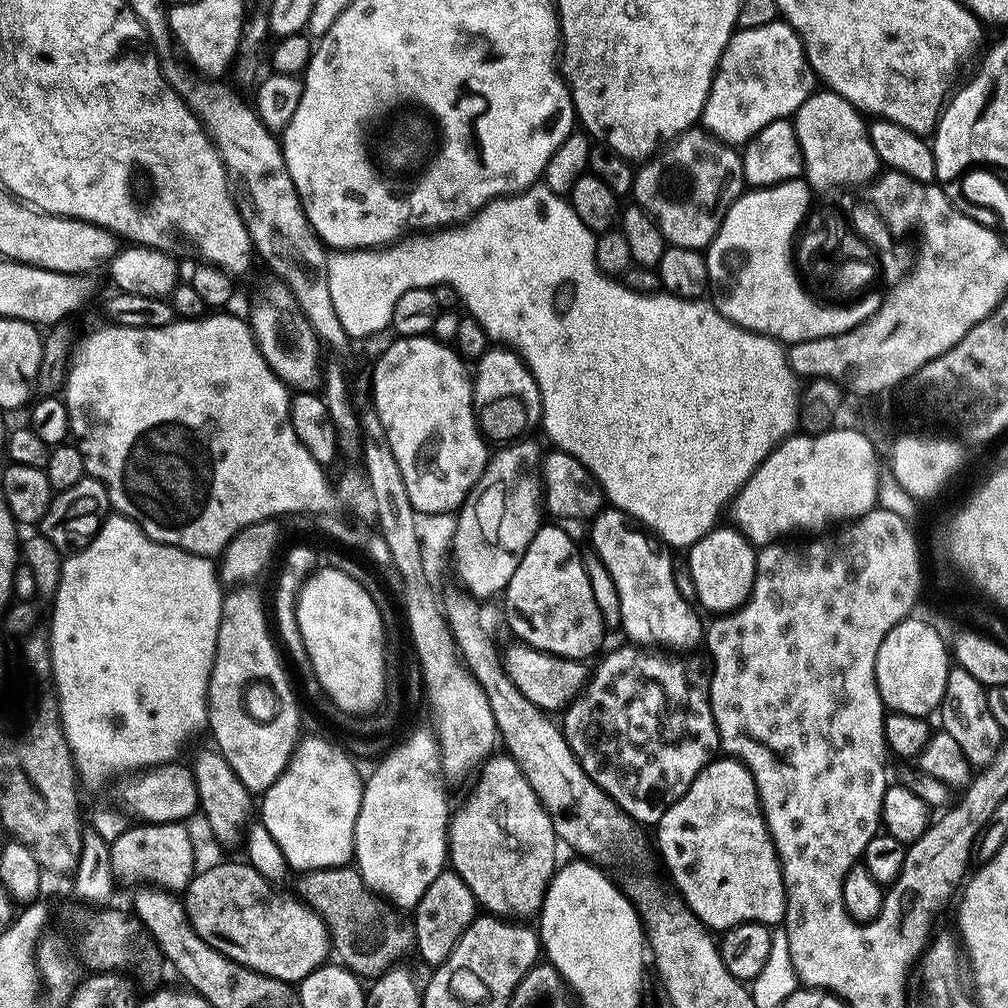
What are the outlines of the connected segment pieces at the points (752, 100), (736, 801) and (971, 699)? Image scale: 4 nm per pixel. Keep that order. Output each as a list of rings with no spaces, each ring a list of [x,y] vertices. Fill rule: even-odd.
[[[787,22],[740,28],[733,32],[712,76],[702,127],[724,144],[743,146],[770,122],[795,117],[798,106],[817,88],[818,77],[806,58],[804,43]]]
[[[731,758],[711,760],[697,774],[694,782],[690,782],[690,790],[686,790],[686,794],[682,794],[682,798],[678,798],[678,802],[674,802],[666,814],[662,814],[654,832],[655,847],[656,844],[660,847],[660,856],[672,875],[671,883],[675,891],[679,892],[690,910],[694,910],[694,914],[707,928],[723,934],[739,924],[783,925],[786,894],[780,855],[776,852],[768,824],[764,821],[756,783],[746,765]]]
[[[959,666],[949,667],[946,690],[938,709],[939,727],[950,734],[954,742],[958,742],[958,750],[962,750],[962,754],[973,766],[988,764],[1006,740],[1005,729],[1000,728],[997,720],[990,715],[990,706],[986,702],[987,693],[988,689],[967,670],[962,670]]]

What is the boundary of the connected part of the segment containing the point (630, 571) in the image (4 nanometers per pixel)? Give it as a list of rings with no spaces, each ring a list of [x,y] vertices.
[[[611,506],[599,512],[591,521],[590,527],[591,551],[596,552],[602,562],[606,562],[606,570],[614,580],[620,598],[619,623],[632,639],[629,641],[636,646],[647,646],[652,650],[671,650],[676,654],[691,653],[688,651],[699,644],[701,647],[706,636],[705,621],[700,621],[701,613],[690,601],[682,598],[682,594],[678,594],[678,586],[674,586],[672,573],[674,556],[664,541],[630,514]]]

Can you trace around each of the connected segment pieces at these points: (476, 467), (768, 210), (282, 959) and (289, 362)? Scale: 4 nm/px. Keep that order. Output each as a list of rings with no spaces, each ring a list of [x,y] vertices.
[[[431,335],[401,336],[393,341],[372,368],[372,404],[402,472],[413,510],[422,514],[455,513],[471,494],[478,478],[482,478],[490,459],[489,445],[472,409],[473,377],[469,365],[455,347],[434,340]]]
[[[800,178],[783,180],[782,183],[772,184],[768,188],[745,191],[730,206],[718,234],[706,249],[711,303],[715,304],[716,309],[726,318],[730,318],[730,322],[751,332],[769,336],[772,340],[779,340],[785,345],[806,342],[817,336],[842,334],[845,328],[853,328],[870,318],[870,314],[878,310],[882,299],[879,291],[869,291],[851,302],[821,302],[808,291],[794,263],[794,245],[809,215],[808,203],[812,196],[814,197],[813,189]]]
[[[247,862],[241,864],[212,864],[209,868],[201,867],[193,876],[182,893],[184,909],[190,926],[214,950],[226,958],[260,972],[270,978],[278,978],[287,984],[296,986],[305,980],[313,970],[325,963],[330,956],[330,937],[324,920],[313,908],[295,895],[283,896],[275,892],[273,881],[268,880]]]
[[[275,283],[266,285],[261,290],[260,297],[252,304],[250,323],[256,344],[270,370],[274,370],[274,374],[289,389],[316,392],[322,384],[322,341],[287,284]]]

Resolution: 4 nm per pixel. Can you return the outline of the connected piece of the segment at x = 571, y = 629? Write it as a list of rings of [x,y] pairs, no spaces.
[[[545,523],[526,546],[518,570],[514,570],[502,593],[504,616],[517,641],[551,656],[584,662],[599,650],[606,623],[594,600],[581,549],[576,549],[566,529],[559,528],[564,526],[556,524]]]

